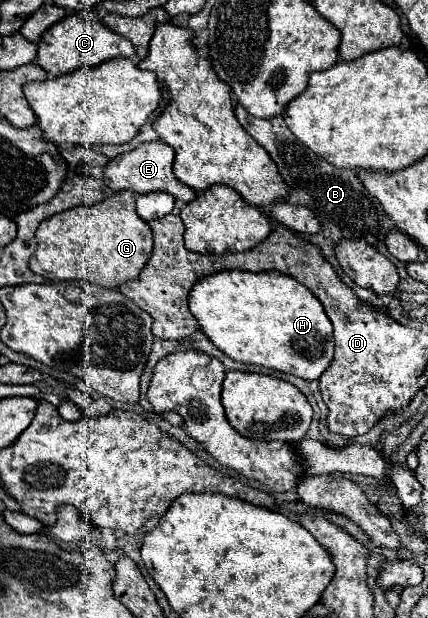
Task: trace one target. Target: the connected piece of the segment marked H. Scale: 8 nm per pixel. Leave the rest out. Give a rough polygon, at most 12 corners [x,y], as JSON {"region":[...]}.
{"region":[[222,271],[190,311],[228,357],[304,381],[334,355],[314,293]]}

